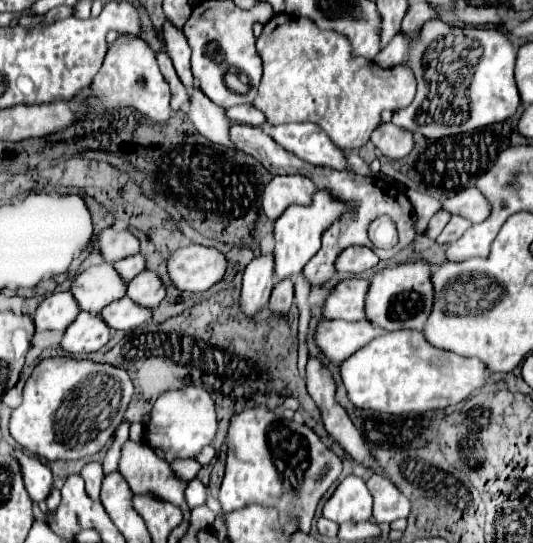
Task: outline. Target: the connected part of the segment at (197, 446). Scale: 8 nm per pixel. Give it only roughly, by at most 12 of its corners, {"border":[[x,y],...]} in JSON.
{"border":[[202,387],[158,397],[144,443],[194,457],[218,429]]}

